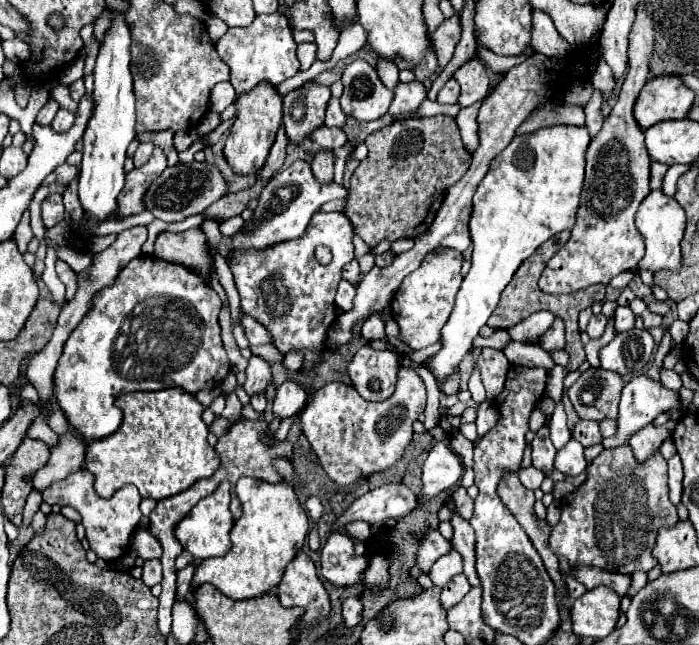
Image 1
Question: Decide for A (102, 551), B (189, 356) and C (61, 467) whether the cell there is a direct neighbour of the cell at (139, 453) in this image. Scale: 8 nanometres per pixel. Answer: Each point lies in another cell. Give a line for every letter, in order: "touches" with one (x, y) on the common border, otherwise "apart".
A: touches (115, 490)
B: touches (131, 392)
C: touches (84, 455)

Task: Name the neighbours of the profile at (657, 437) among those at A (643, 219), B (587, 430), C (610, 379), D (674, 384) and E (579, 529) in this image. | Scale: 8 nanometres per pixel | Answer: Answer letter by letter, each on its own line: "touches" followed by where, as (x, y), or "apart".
A: apart
B: apart
C: apart
D: apart
E: touches (635, 458)

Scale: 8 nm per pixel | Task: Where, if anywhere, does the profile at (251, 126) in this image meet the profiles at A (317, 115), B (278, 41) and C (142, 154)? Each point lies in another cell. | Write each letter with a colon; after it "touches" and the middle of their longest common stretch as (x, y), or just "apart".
A: touches (282, 110)
B: touches (257, 85)
C: apart

